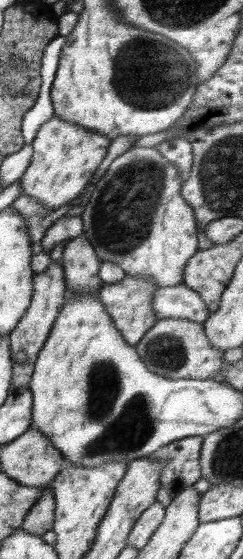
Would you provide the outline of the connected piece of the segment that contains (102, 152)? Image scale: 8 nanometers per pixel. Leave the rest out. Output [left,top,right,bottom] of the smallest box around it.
[22,117,112,210]

